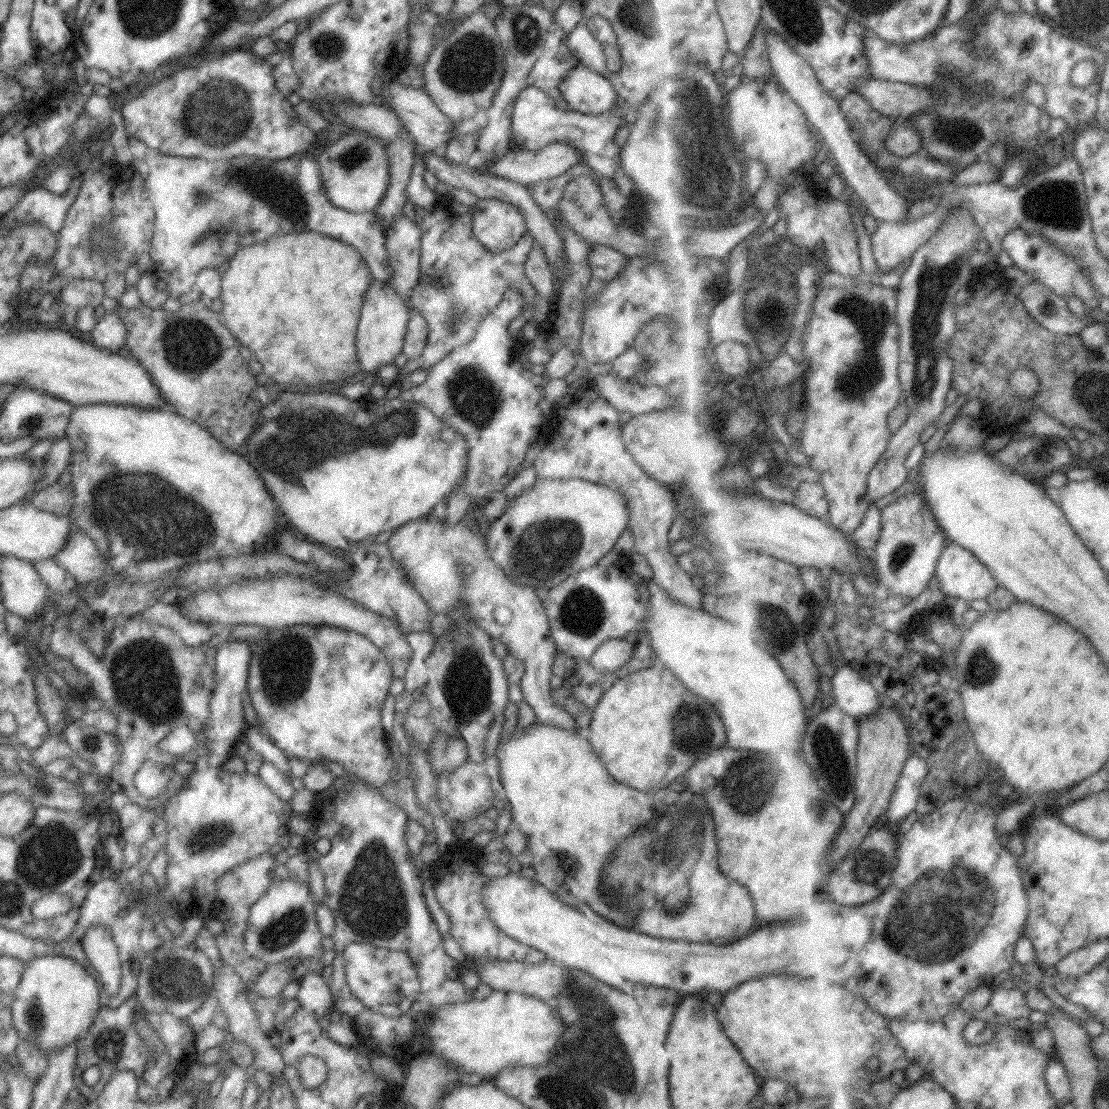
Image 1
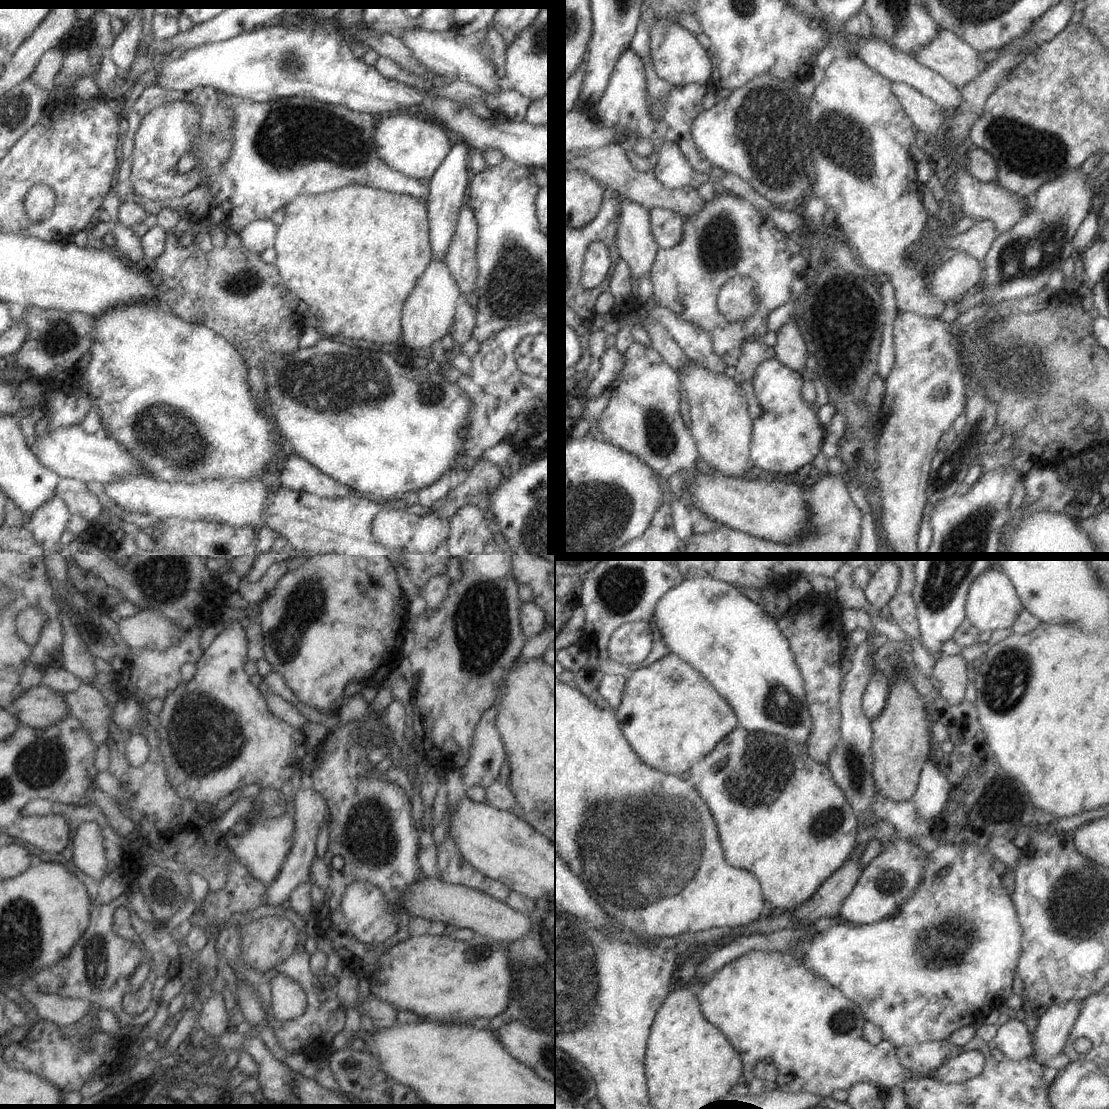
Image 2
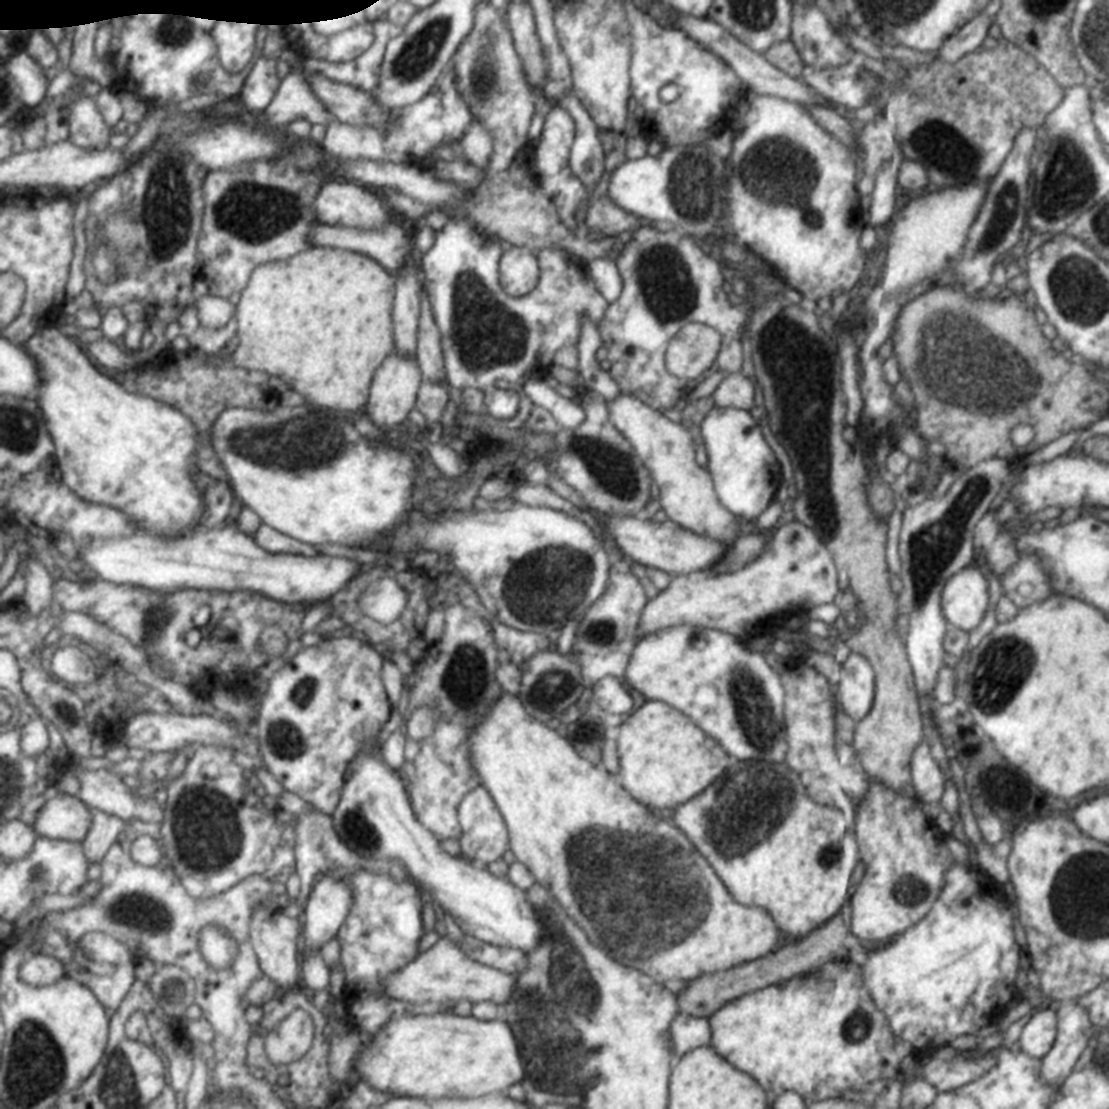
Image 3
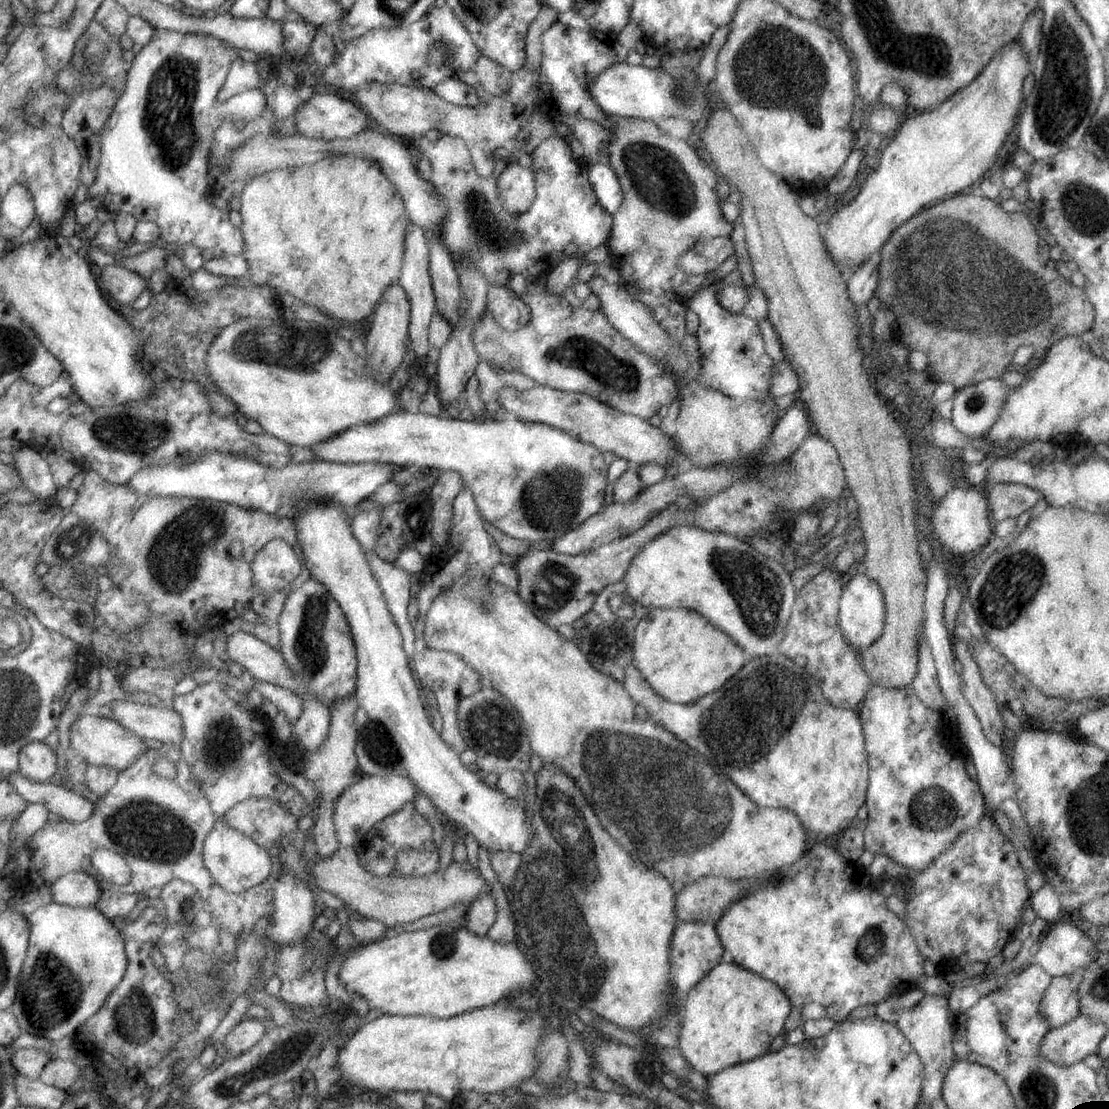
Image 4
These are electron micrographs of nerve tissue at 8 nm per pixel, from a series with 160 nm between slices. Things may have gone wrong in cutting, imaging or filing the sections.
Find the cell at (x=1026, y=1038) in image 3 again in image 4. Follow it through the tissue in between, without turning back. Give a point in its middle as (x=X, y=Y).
(x=1064, y=950)

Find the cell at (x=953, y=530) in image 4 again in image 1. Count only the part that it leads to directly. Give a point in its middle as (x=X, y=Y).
(x=960, y=574)

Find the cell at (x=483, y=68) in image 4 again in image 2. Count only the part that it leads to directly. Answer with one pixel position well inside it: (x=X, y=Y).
(x=539, y=56)

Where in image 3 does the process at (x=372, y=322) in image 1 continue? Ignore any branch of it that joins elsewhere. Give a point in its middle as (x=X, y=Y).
(x=394, y=387)

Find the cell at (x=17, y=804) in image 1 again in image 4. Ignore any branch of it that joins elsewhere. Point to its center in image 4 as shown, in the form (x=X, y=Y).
(x=99, y=741)

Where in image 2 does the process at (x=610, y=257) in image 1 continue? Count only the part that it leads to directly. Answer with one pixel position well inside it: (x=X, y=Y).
(x=666, y=227)

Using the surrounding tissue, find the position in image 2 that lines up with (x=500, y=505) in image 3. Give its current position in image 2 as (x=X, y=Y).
(x=521, y=448)

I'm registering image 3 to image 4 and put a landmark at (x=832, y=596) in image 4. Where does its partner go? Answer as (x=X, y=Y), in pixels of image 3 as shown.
(x=822, y=692)

